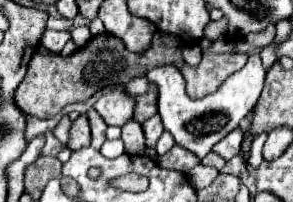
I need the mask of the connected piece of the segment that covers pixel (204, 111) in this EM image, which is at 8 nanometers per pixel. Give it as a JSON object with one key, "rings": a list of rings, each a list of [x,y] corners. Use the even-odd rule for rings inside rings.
{"rings":[[[248,55],[248,63],[234,75],[230,75],[224,85],[214,91],[214,95],[206,95],[202,99],[190,99],[186,95],[184,89],[184,77],[180,75],[180,71],[172,65],[168,67],[156,67],[152,69],[146,77],[150,83],[156,85],[158,91],[158,113],[162,117],[162,125],[166,131],[170,131],[170,135],[174,137],[174,141],[196,153],[200,159],[204,159],[206,153],[212,151],[212,147],[224,139],[230,131],[234,131],[238,127],[238,123],[250,113],[250,109],[256,105],[260,93],[262,93],[262,85],[264,85],[264,67],[260,61],[260,55]]]}

